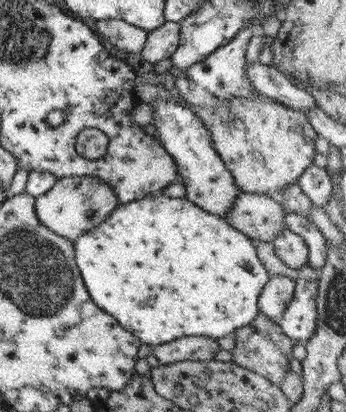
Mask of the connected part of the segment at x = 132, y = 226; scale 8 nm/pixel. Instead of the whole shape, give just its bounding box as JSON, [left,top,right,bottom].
[73,193,269,346]

